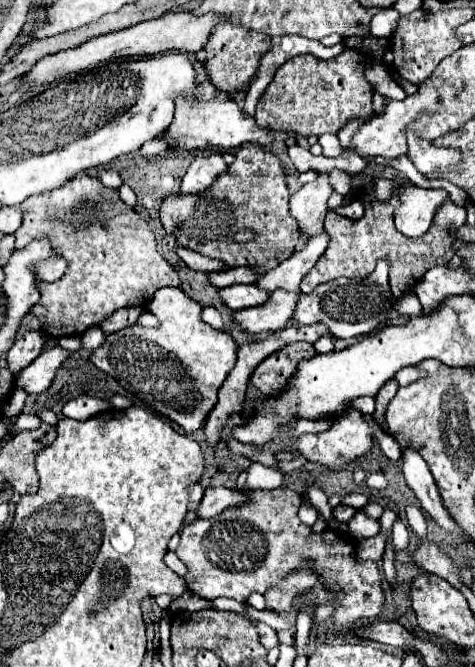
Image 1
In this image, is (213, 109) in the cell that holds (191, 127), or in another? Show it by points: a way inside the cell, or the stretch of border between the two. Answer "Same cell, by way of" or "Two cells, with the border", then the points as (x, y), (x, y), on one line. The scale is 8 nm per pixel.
Same cell, by way of (200, 114)

